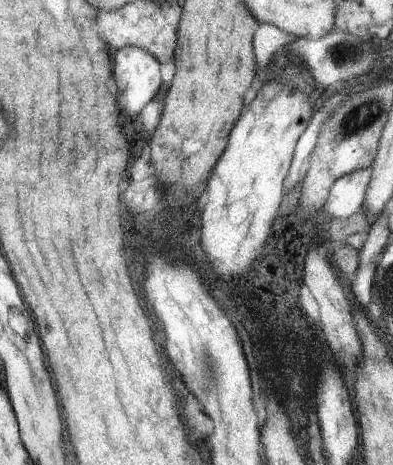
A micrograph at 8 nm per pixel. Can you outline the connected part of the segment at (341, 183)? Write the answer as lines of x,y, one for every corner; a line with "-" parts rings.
372,166
345,174
334,181
323,206
324,214
334,218
348,218
359,212
372,180

